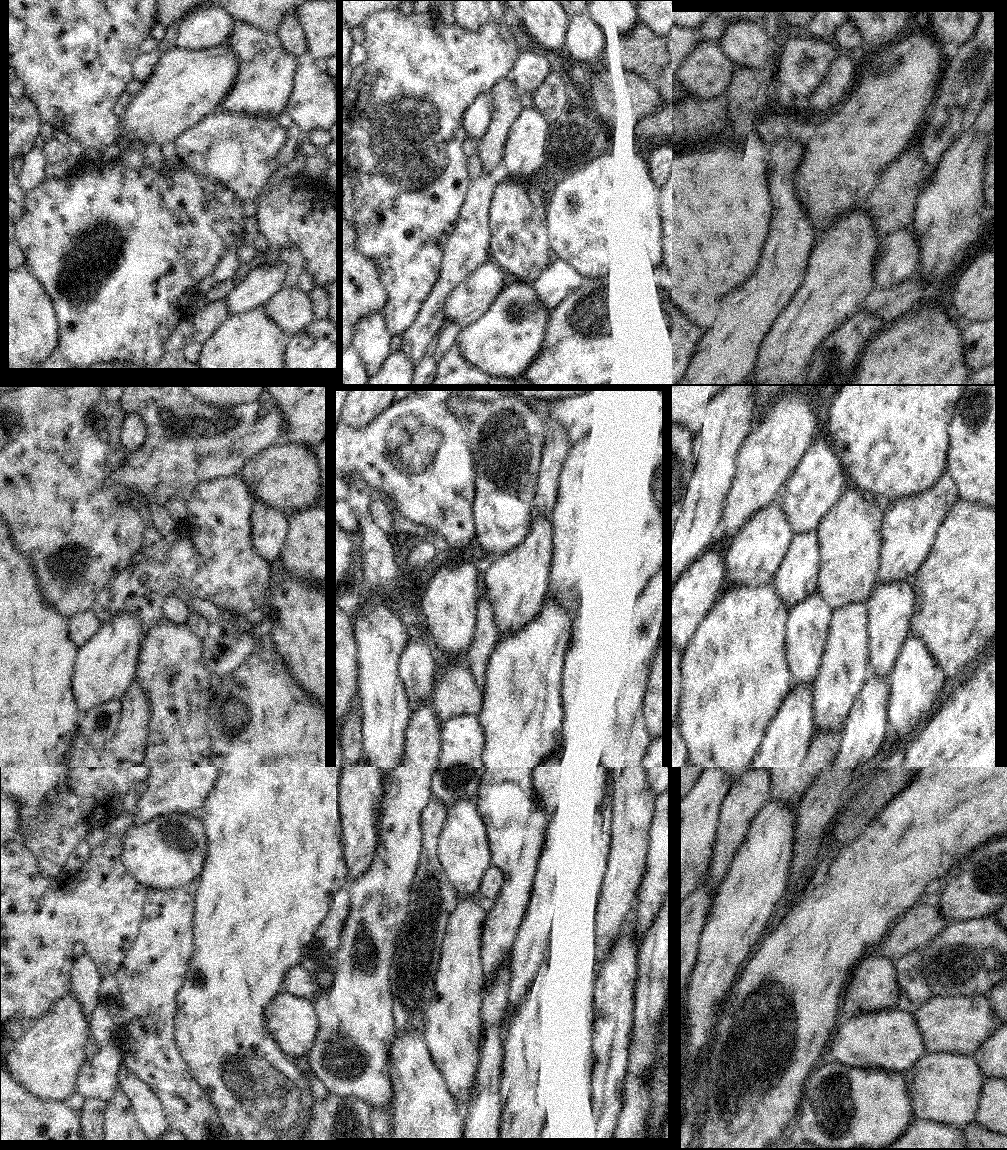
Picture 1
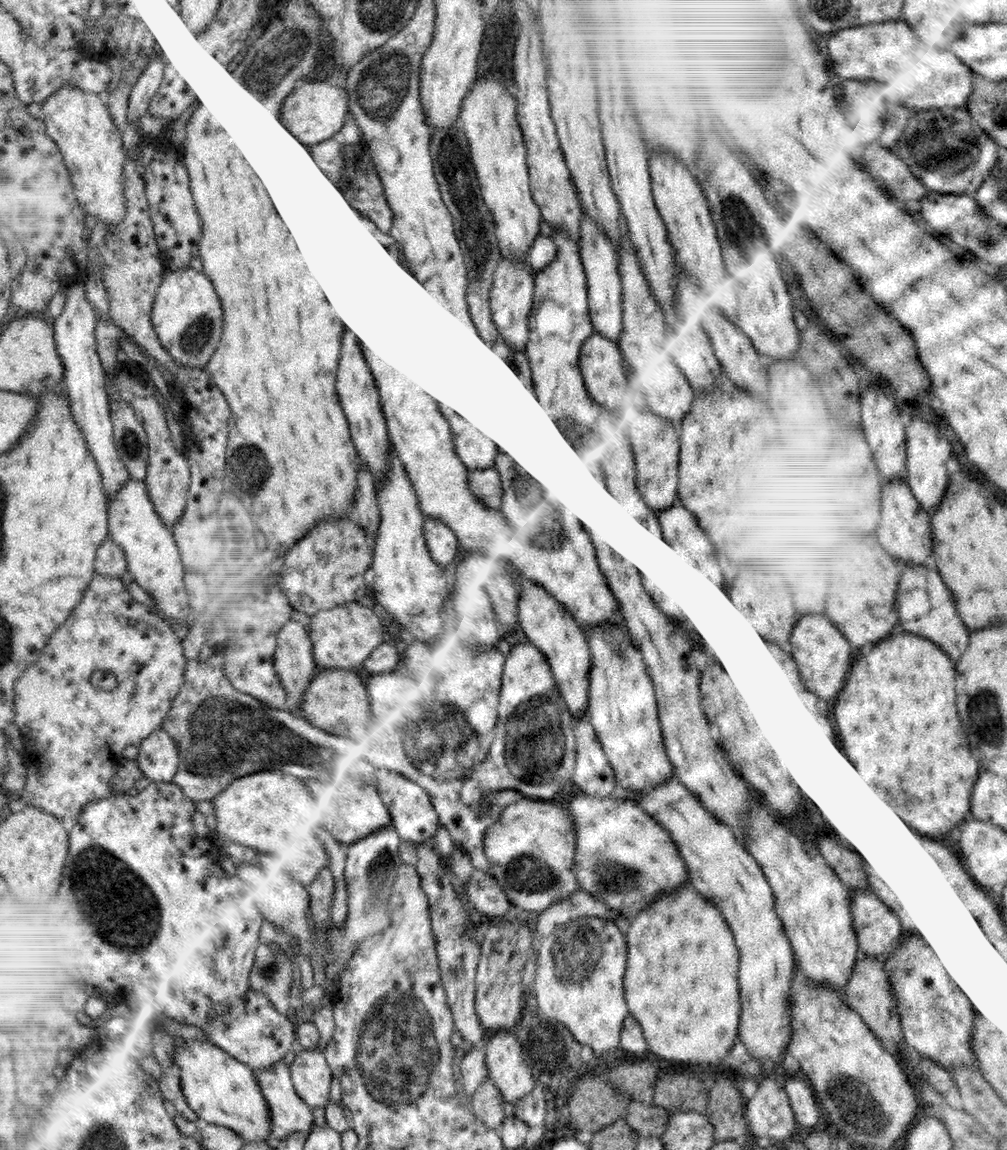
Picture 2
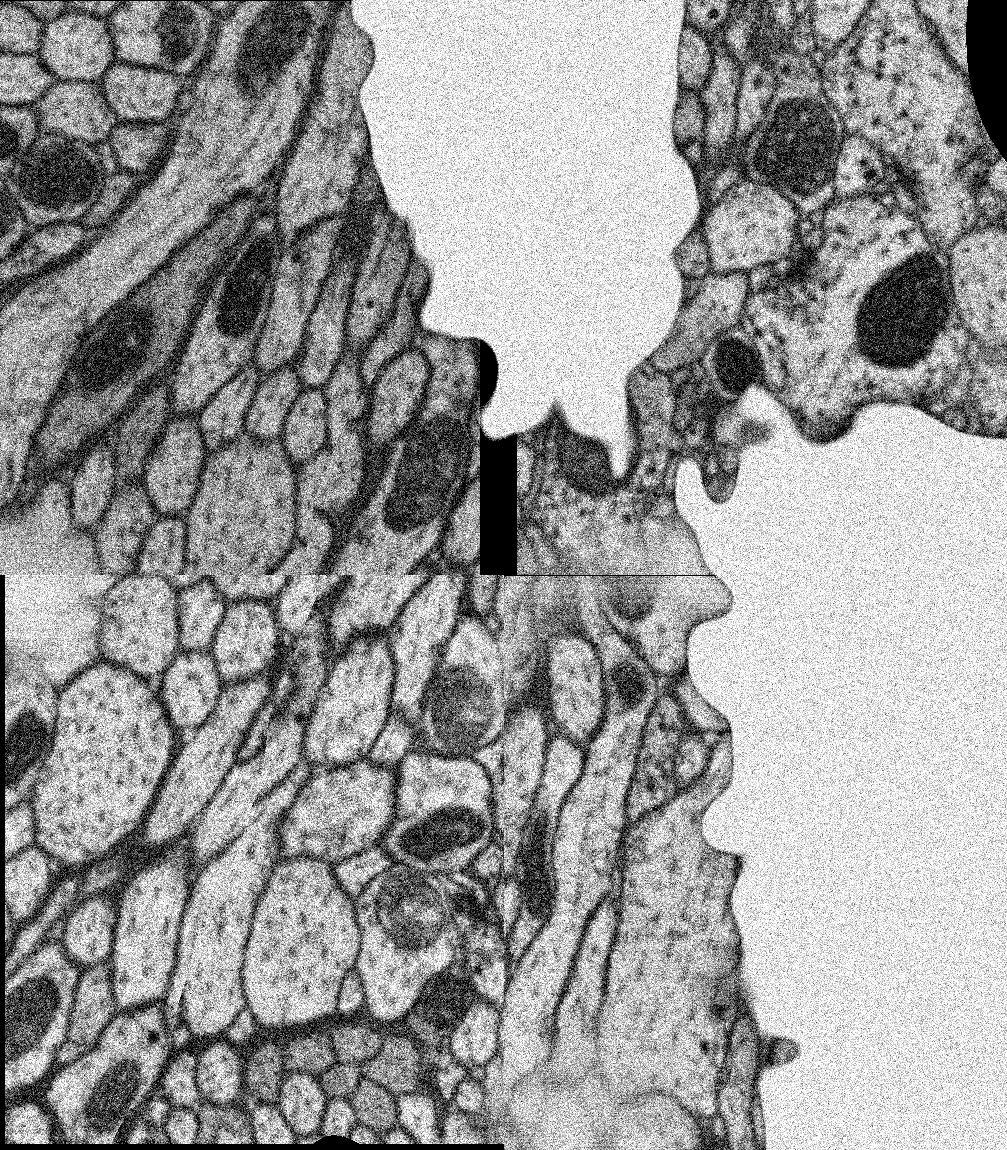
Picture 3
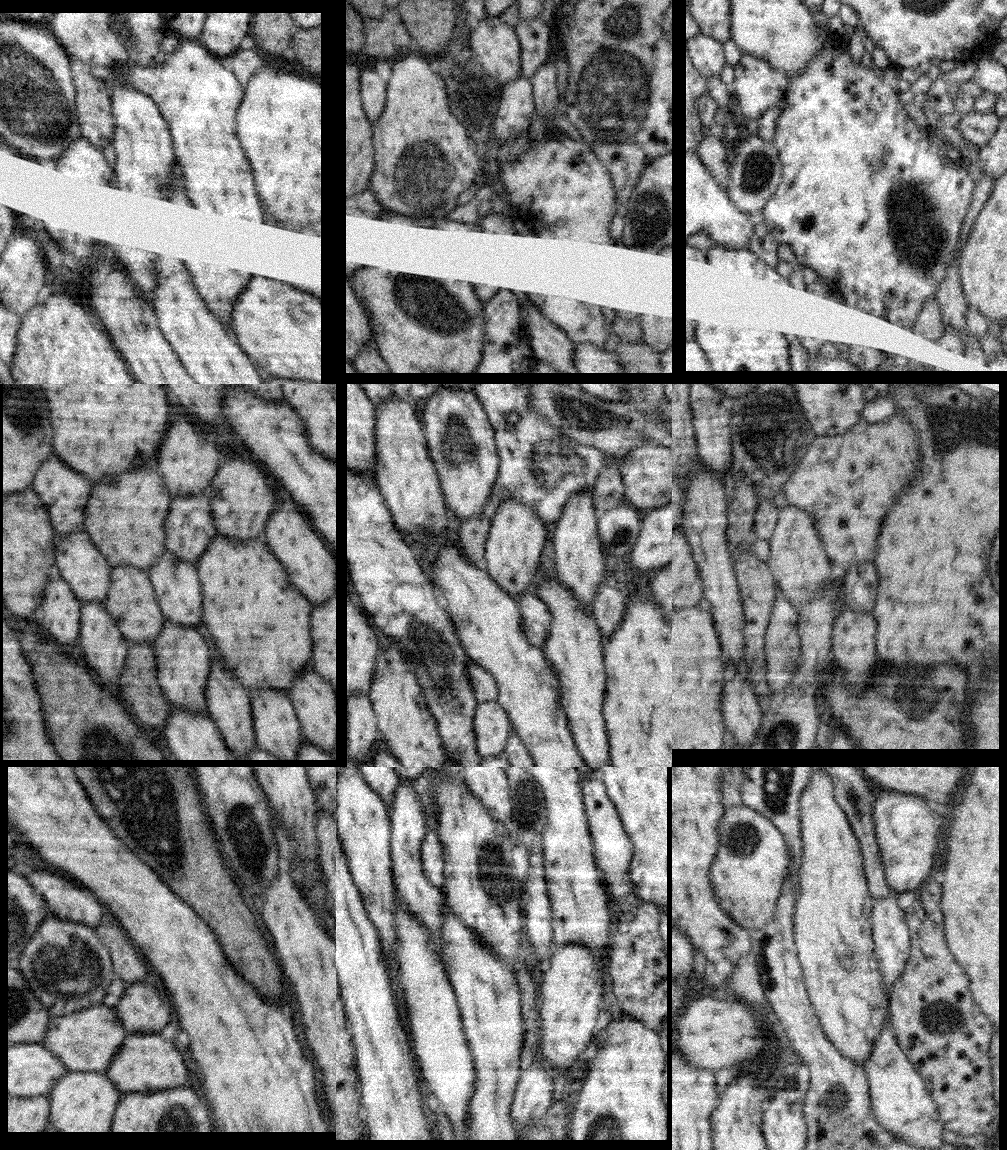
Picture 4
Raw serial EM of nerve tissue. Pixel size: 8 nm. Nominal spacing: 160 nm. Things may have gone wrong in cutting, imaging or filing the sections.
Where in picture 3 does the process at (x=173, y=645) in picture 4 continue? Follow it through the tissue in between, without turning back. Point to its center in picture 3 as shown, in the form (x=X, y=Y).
(x=172, y=473)

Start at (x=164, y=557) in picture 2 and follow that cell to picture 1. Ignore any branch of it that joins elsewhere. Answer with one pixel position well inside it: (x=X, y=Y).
(x=105, y=665)

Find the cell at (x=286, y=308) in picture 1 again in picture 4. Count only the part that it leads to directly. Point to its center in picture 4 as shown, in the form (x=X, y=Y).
(x=664, y=322)

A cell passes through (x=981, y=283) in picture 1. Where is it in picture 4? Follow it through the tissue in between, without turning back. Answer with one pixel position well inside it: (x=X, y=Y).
(x=23, y=271)

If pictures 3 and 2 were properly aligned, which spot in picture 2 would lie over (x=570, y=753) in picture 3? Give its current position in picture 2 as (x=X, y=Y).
(x=446, y=167)

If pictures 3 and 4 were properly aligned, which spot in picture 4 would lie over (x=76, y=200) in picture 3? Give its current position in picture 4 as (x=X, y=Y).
(x=83, y=945)

